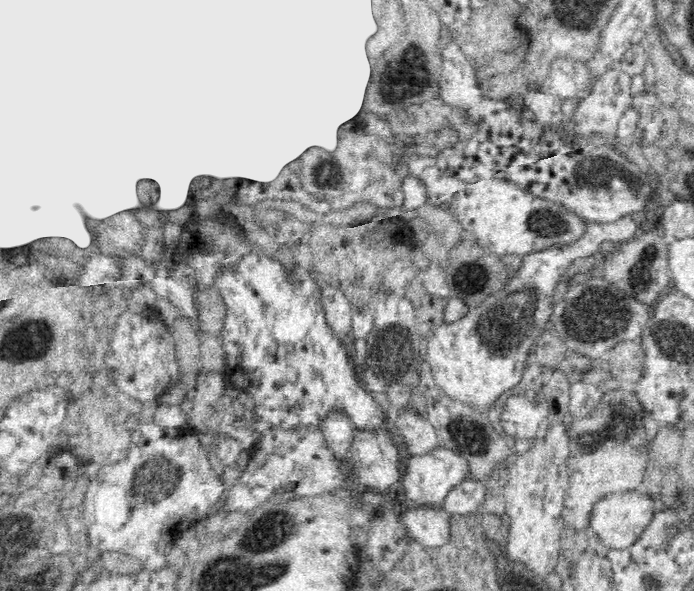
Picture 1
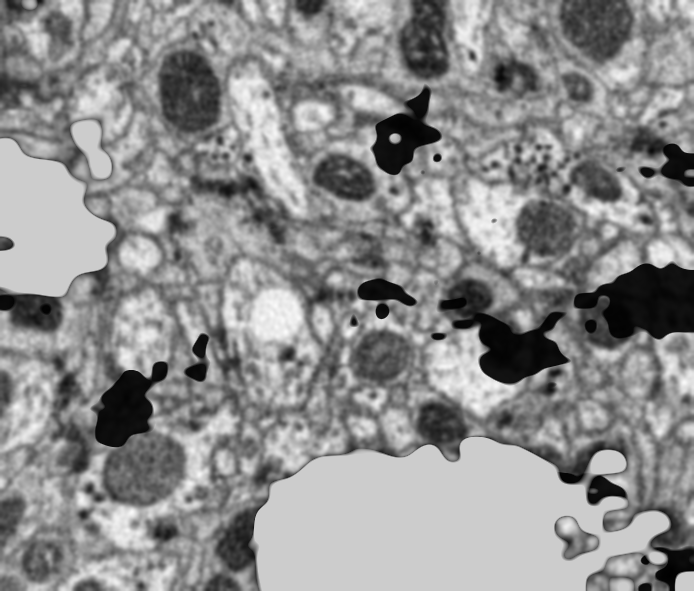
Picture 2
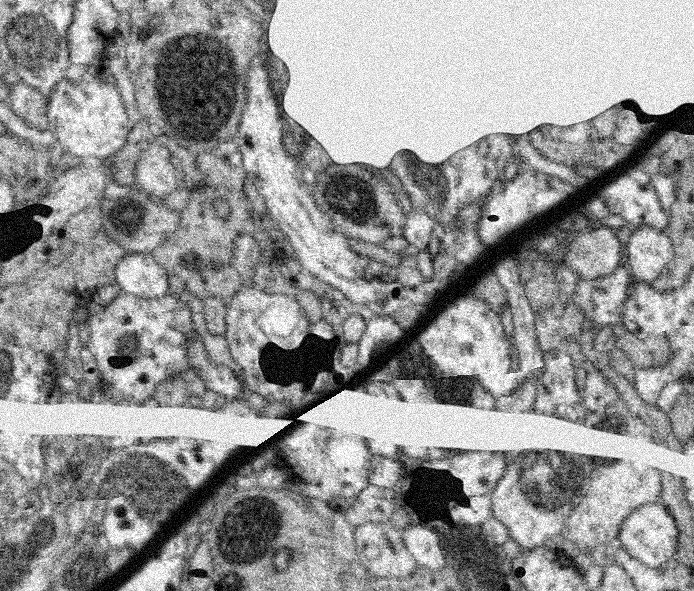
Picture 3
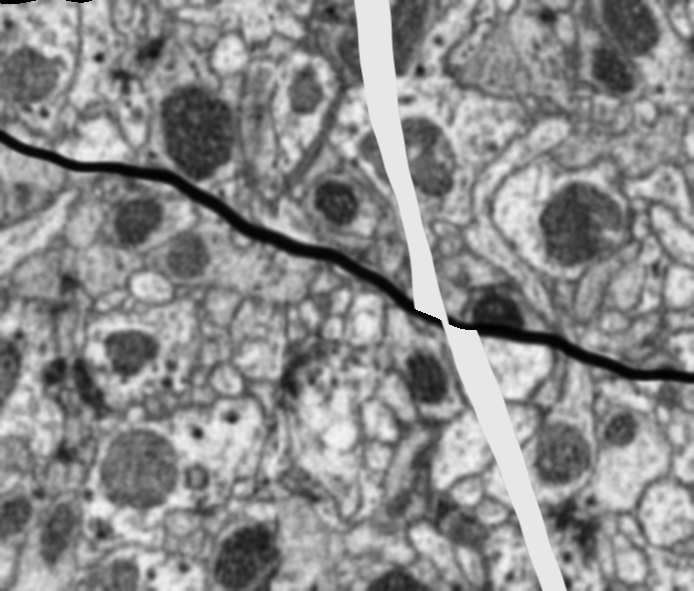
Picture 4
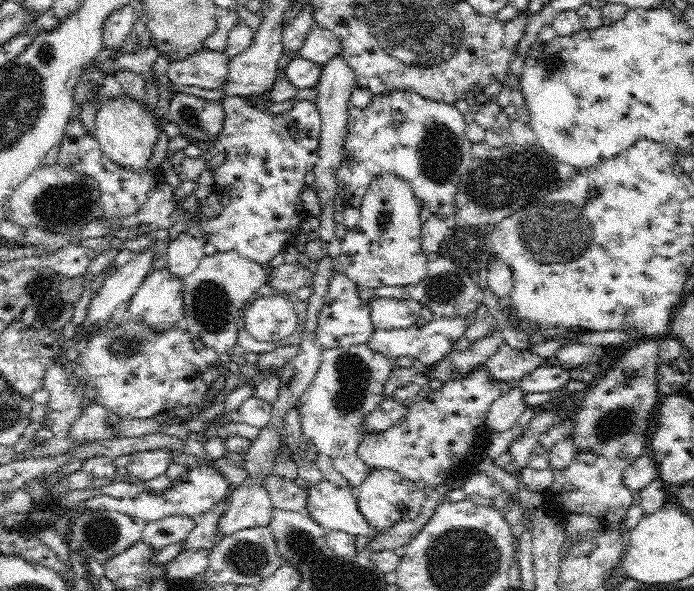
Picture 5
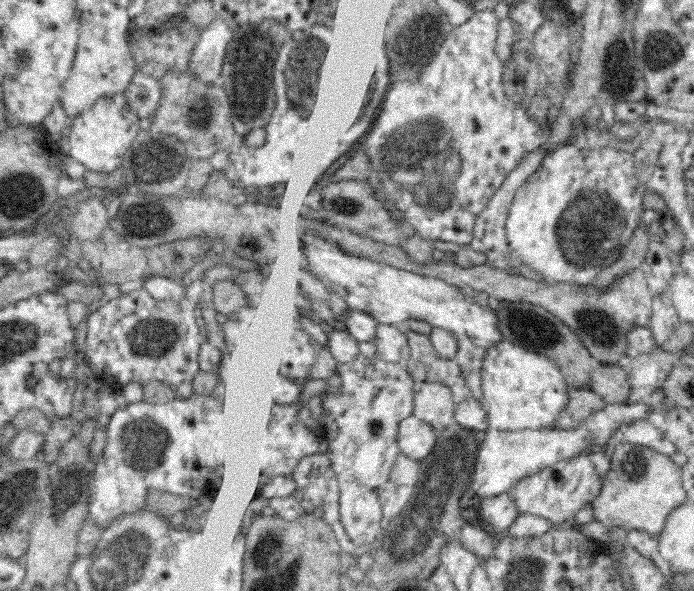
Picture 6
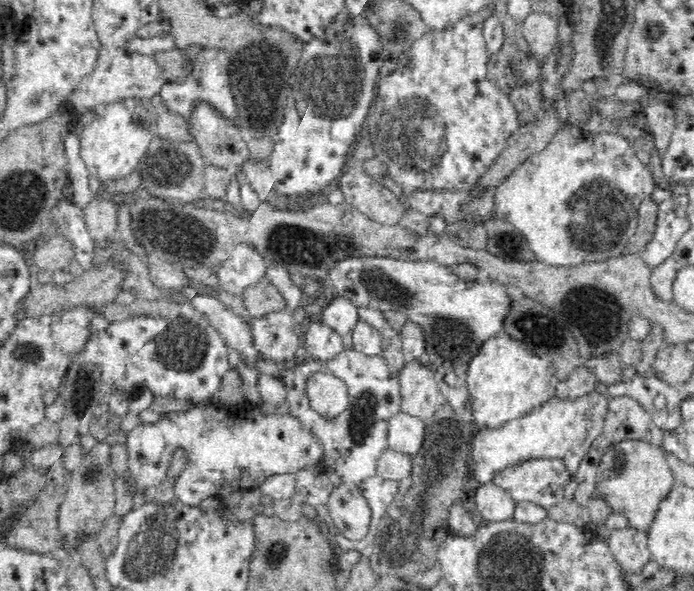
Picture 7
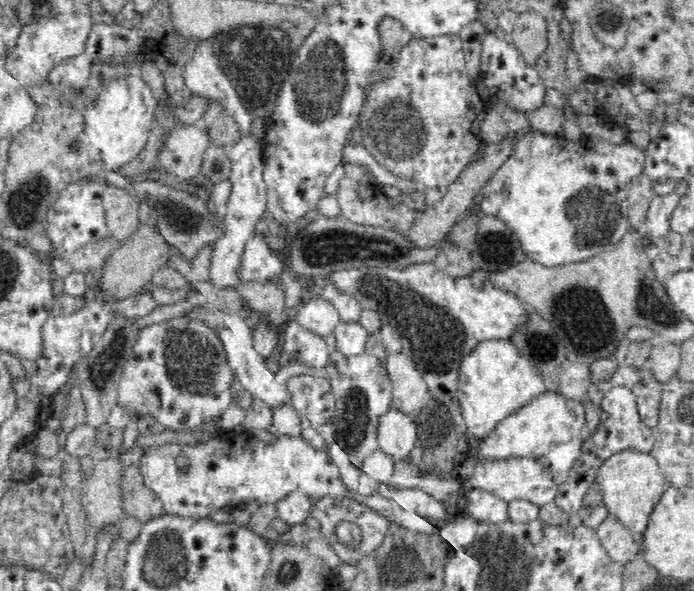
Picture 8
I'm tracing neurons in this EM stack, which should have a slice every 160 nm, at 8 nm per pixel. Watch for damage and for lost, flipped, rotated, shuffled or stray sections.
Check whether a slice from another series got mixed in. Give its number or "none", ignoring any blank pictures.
5

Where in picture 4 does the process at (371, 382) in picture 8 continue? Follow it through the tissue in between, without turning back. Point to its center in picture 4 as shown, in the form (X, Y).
(324, 396)

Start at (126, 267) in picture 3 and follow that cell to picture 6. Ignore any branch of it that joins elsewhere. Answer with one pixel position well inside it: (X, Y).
(162, 287)

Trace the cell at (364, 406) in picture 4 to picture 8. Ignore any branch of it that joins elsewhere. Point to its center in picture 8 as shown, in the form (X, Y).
(397, 432)

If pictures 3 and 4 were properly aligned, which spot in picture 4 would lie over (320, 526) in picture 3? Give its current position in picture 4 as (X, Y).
(309, 522)

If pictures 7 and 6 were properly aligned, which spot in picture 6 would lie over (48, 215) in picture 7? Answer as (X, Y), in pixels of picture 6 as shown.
(48, 211)

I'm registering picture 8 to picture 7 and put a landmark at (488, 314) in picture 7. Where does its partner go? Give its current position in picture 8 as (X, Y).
(473, 314)

